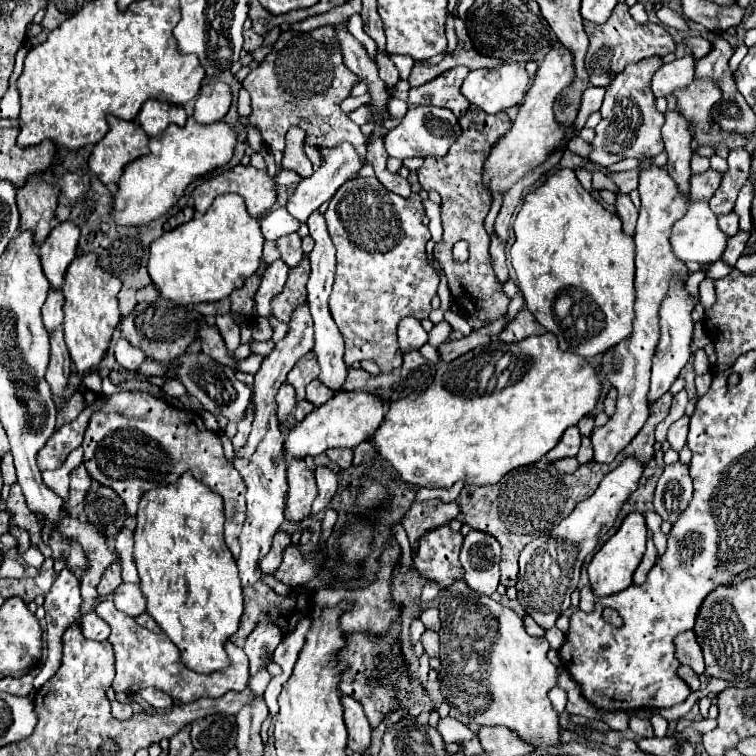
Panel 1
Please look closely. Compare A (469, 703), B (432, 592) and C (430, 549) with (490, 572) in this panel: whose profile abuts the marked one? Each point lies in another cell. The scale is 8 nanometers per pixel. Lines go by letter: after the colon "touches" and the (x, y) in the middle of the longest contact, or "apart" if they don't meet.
A: touches (474, 589)
B: apart
C: touches (459, 558)

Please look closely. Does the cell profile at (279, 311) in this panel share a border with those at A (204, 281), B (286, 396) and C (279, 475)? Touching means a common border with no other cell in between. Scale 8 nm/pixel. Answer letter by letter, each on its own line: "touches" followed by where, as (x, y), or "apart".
A: apart
B: apart
C: touches (293, 311)

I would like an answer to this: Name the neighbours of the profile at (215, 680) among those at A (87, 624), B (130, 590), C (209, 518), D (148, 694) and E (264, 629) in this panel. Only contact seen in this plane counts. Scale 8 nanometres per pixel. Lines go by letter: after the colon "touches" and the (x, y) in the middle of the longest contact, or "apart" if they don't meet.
A: touches (104, 621)
B: touches (120, 609)
C: touches (189, 667)
D: touches (158, 689)
E: touches (247, 659)

